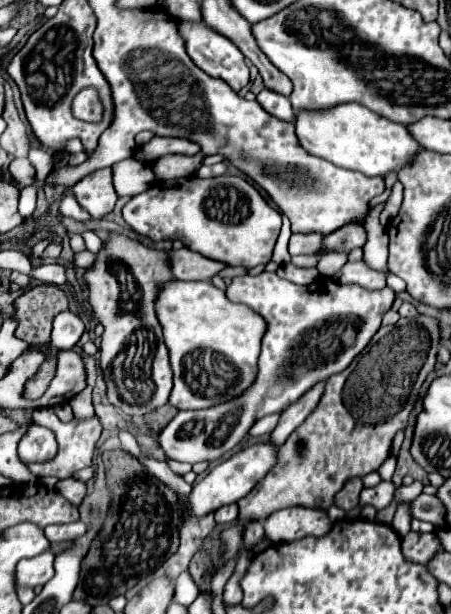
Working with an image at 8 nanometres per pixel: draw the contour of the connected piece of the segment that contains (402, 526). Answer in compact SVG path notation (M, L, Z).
M407 501L397 503L397 511L395 511L395 519L393 519L393 527L397 529L397 533L403 537L409 529L411 529L411 505Z

